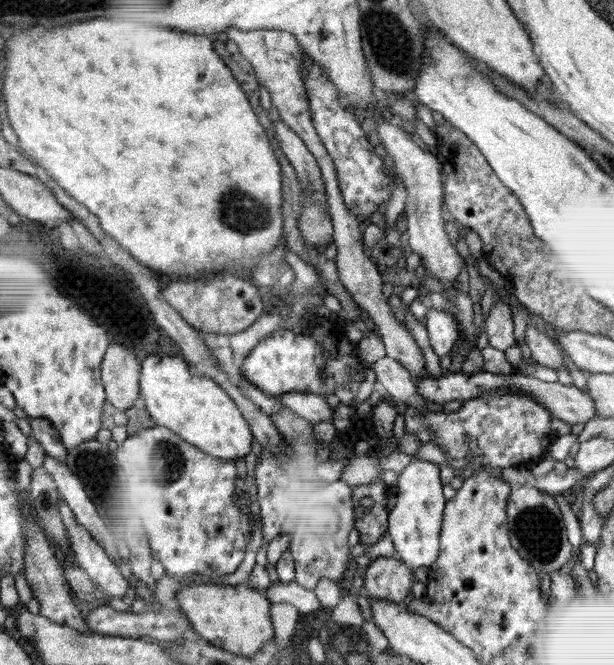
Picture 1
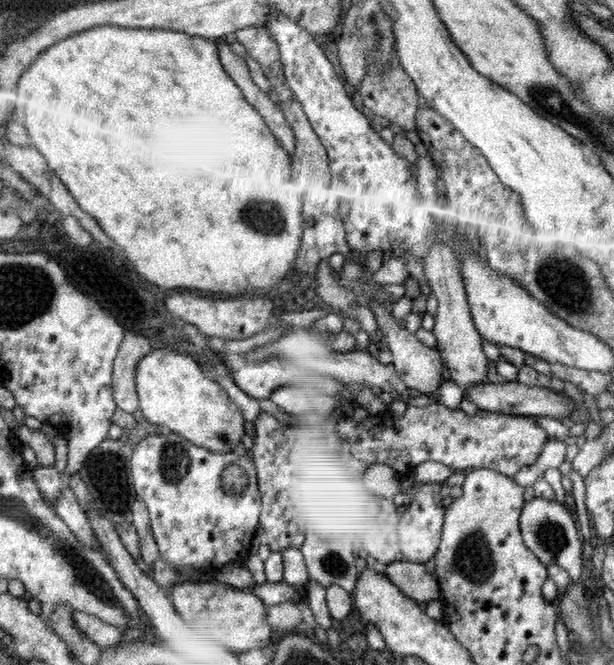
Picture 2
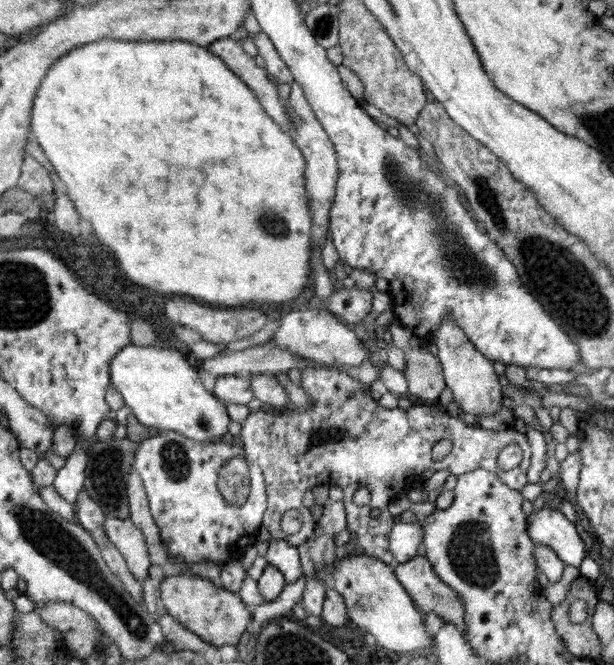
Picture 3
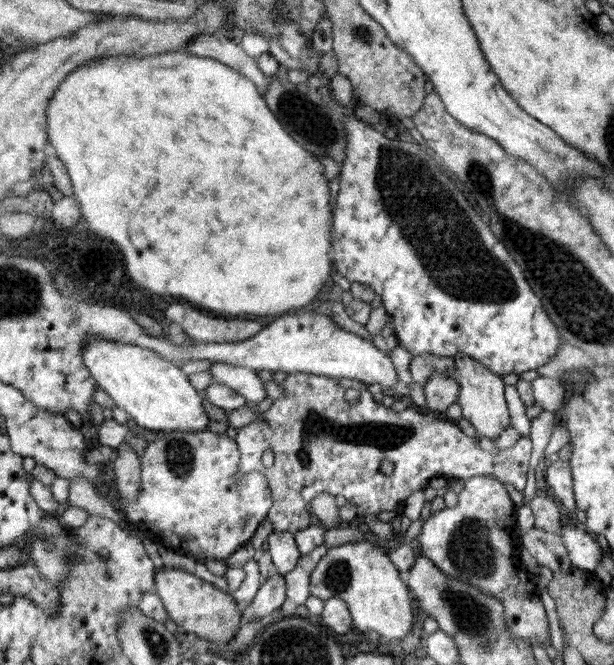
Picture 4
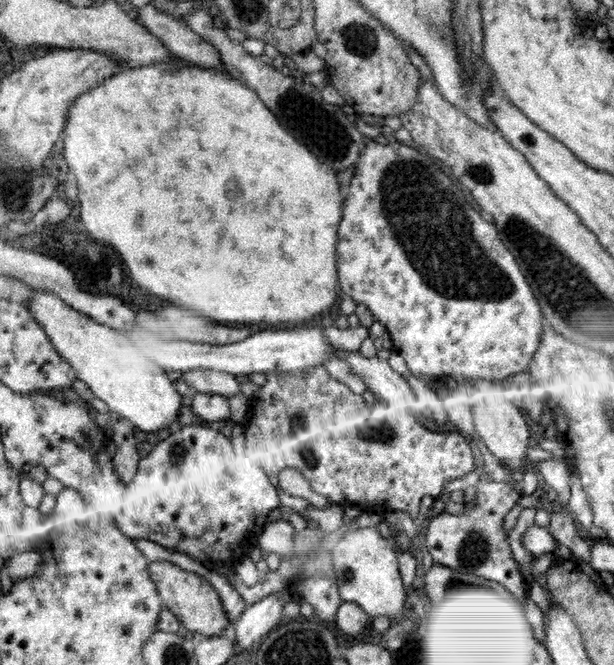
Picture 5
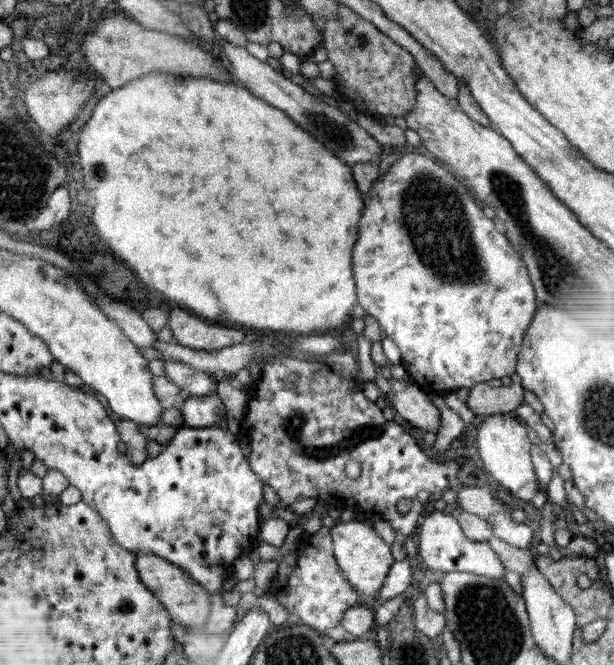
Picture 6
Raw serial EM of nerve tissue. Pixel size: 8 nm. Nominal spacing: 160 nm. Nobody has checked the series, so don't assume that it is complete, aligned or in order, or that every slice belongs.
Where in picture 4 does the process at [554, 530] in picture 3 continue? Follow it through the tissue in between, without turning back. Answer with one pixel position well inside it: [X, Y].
[585, 554]

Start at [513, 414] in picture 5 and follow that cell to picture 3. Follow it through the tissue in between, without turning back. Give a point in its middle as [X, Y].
[477, 390]

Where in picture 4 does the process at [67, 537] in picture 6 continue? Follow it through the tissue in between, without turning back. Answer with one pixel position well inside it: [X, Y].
[113, 571]

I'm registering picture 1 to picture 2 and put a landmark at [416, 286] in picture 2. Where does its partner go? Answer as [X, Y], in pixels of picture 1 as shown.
[411, 285]

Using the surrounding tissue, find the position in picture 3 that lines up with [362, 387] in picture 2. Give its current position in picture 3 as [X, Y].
[357, 386]

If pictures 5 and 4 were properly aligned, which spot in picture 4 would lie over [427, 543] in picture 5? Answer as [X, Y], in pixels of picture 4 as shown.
[423, 544]

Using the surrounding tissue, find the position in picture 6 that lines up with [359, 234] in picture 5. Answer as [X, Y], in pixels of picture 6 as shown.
[363, 233]

